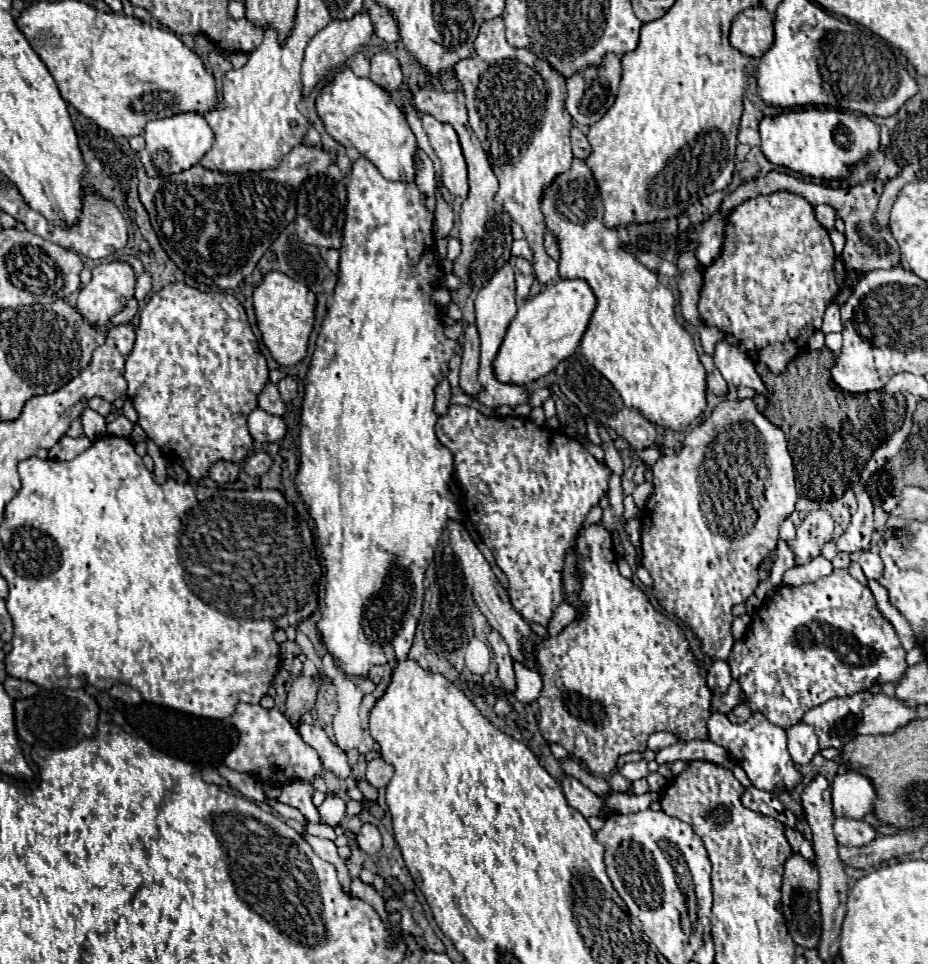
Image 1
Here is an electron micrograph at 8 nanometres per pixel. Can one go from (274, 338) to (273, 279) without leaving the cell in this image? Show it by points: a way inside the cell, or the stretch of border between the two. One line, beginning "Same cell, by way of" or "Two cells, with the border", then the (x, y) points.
Same cell, by way of (269, 332), (261, 313), (272, 303), (269, 283)

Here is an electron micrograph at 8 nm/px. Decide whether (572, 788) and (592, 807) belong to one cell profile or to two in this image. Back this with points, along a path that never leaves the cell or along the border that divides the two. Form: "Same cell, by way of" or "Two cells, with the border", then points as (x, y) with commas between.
Same cell, by way of (578, 800)

